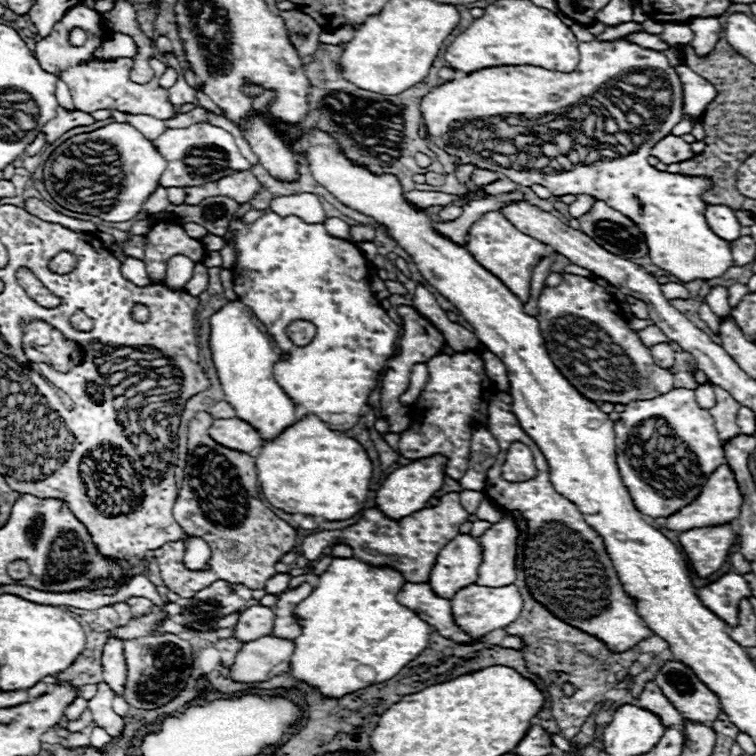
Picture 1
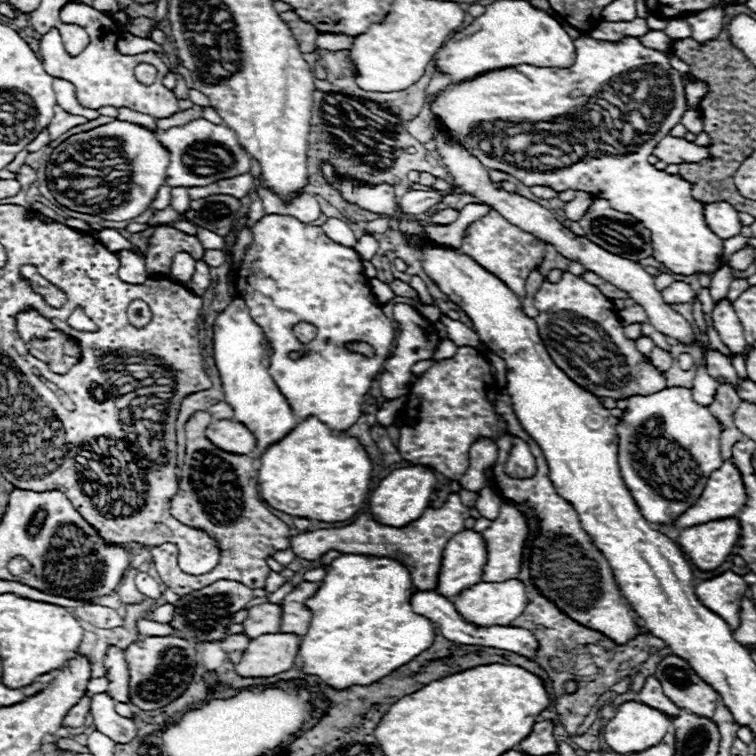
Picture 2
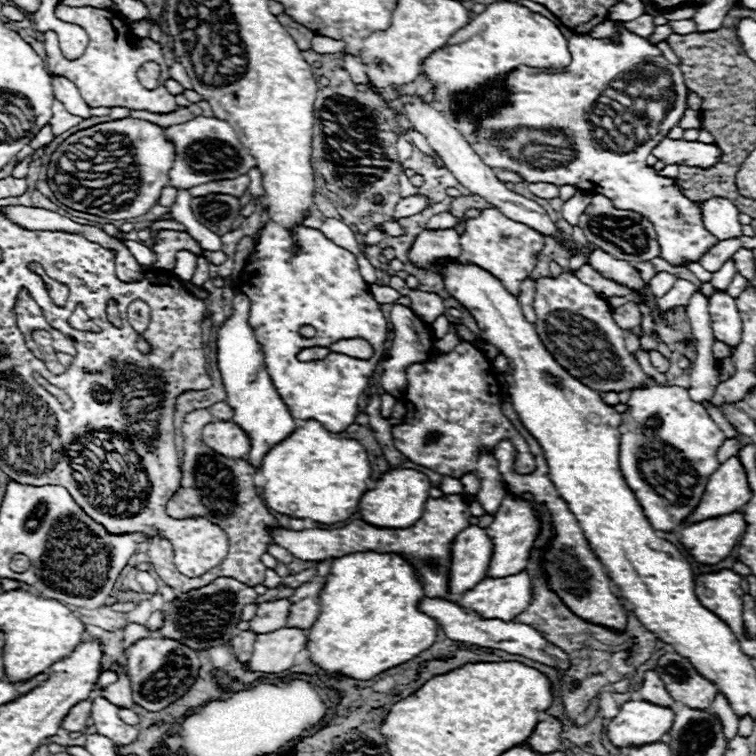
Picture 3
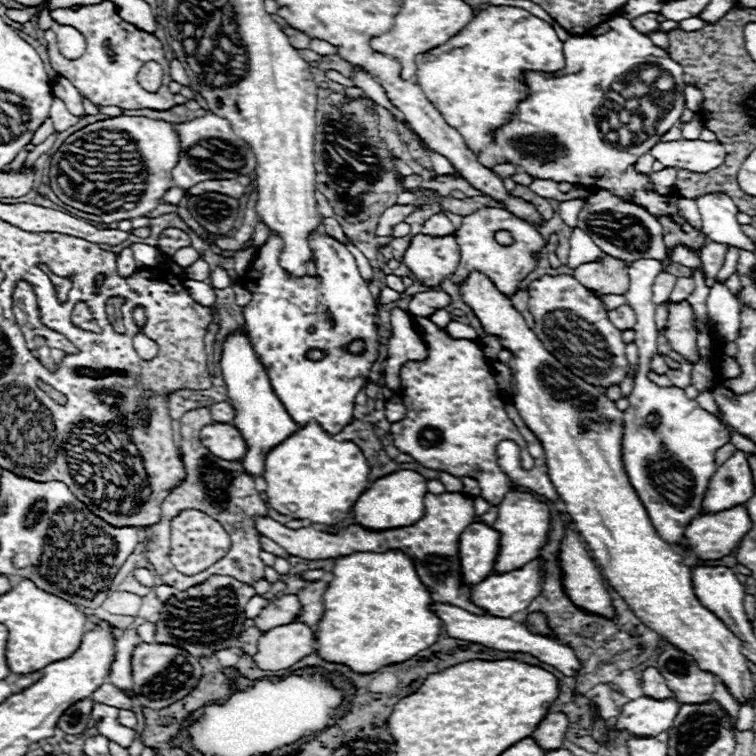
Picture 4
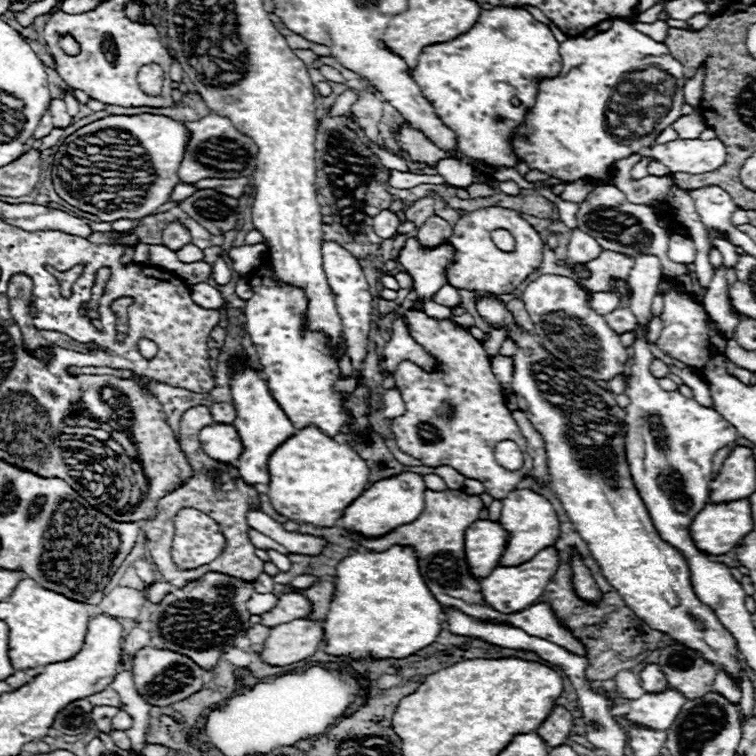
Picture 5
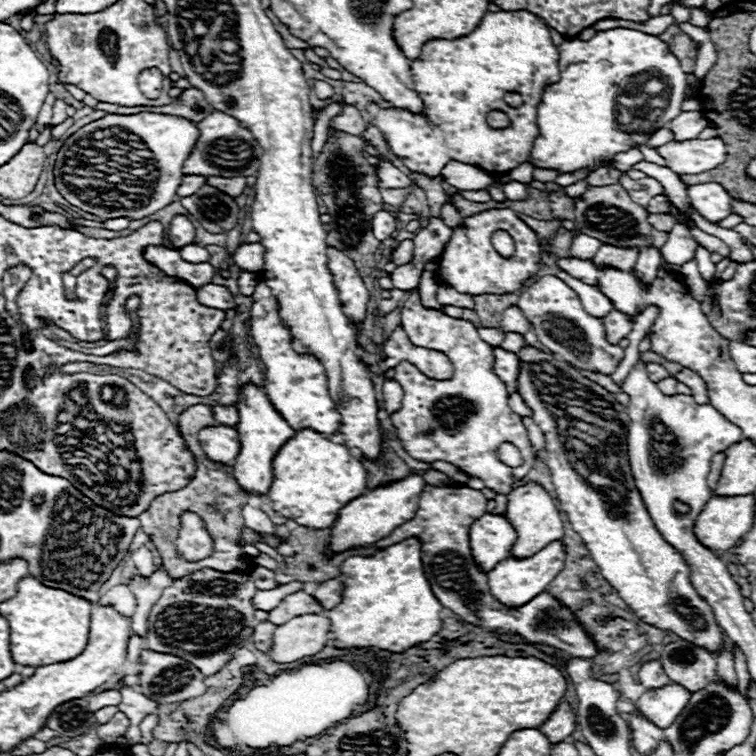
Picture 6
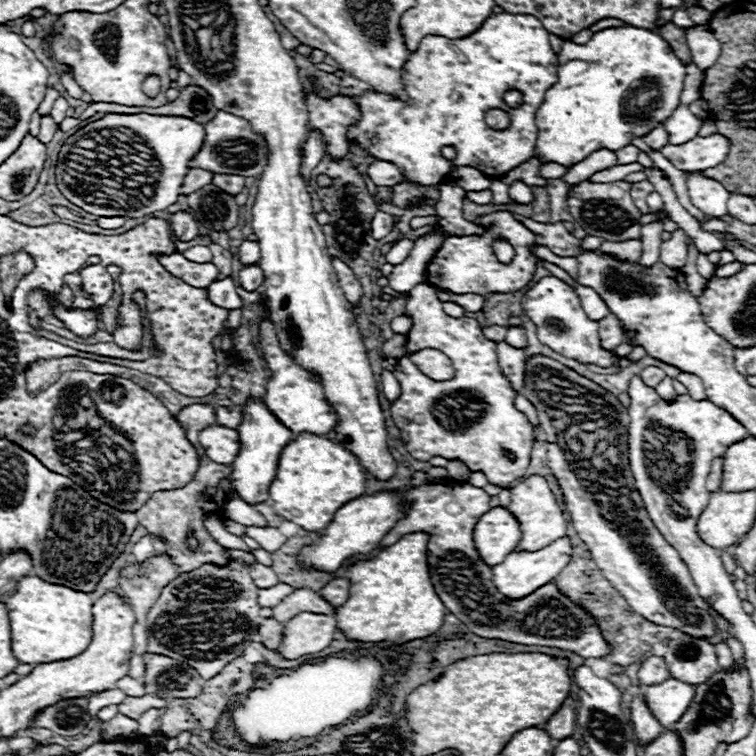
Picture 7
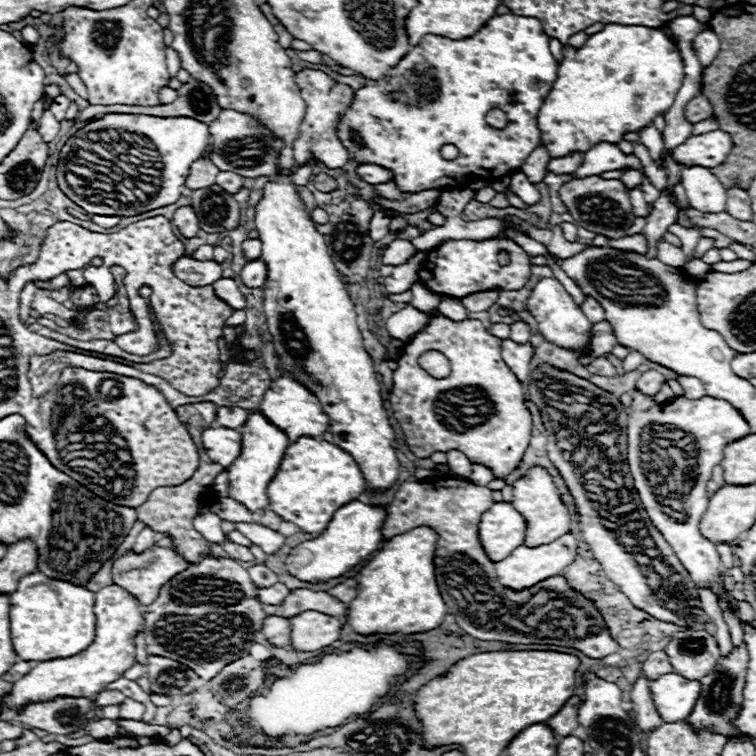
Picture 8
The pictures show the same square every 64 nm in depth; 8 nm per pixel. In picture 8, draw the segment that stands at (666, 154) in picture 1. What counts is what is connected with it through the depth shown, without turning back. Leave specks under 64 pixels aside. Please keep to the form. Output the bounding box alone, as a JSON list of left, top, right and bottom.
[670,130,732,168]

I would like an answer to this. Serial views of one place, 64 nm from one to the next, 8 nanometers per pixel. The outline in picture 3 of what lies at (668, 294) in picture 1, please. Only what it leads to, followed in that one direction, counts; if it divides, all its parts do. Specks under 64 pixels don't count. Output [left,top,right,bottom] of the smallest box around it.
[658,279,696,313]

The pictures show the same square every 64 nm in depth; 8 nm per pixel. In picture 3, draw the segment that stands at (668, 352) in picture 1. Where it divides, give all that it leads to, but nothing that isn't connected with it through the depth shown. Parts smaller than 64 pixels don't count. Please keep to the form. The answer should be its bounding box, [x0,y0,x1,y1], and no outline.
[650,350,670,372]

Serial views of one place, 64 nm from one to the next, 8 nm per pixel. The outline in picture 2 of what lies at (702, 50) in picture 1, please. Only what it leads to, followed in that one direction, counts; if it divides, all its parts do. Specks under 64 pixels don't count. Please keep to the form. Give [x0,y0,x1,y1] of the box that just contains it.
[688,8,724,44]

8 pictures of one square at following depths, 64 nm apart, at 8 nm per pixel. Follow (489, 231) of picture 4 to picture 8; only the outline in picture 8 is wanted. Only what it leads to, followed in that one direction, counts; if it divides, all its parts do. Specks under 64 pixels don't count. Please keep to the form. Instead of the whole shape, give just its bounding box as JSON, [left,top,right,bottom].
[420,238,530,298]

